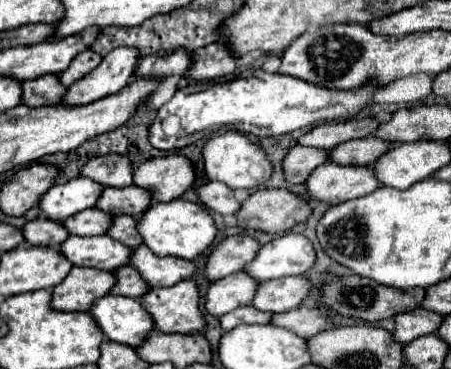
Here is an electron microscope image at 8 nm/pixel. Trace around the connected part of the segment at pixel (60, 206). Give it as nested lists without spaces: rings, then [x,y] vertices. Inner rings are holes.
[[[81,176],[65,184],[55,184],[47,194],[43,194],[39,208],[47,214],[47,218],[63,222],[85,208],[93,208],[101,192],[103,184]]]

